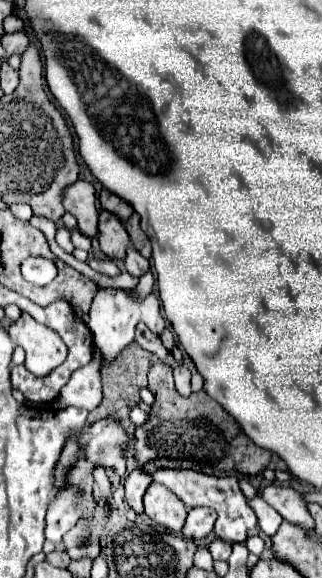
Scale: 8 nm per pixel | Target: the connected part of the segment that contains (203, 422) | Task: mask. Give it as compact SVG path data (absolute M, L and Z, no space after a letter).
M156 361L148 373L148 389L156 401L150 407L148 421L144 425L136 427L136 431L134 431L134 459L138 461L140 467L144 467L146 463L156 461L156 459L174 459L174 461L192 461L192 467L184 467L184 469L198 469L198 461L202 461L202 463L212 465L214 471L222 471L222 473L234 473L236 471L236 473L242 473L248 477L254 477L268 467L272 453L268 449L254 445L246 437L242 427L234 421L234 417L230 413L226 413L204 391L192 393L190 397L178 395L178 391L174 389L174 381L172 381L172 365L166 365L164 361Z

